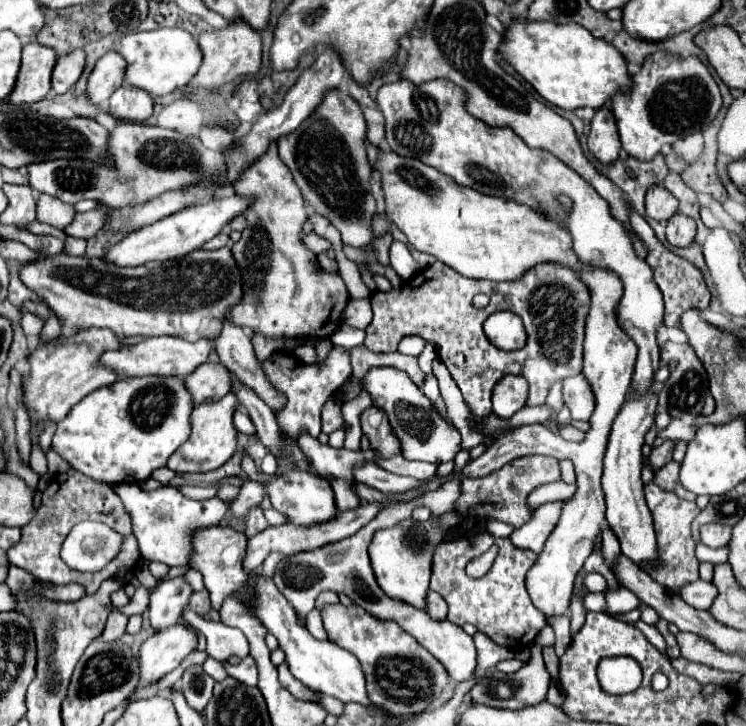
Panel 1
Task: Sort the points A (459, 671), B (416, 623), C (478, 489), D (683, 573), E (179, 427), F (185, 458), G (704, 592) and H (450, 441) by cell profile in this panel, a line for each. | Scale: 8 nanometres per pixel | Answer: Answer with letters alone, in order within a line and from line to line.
A B
C
D
E
F
G
H

